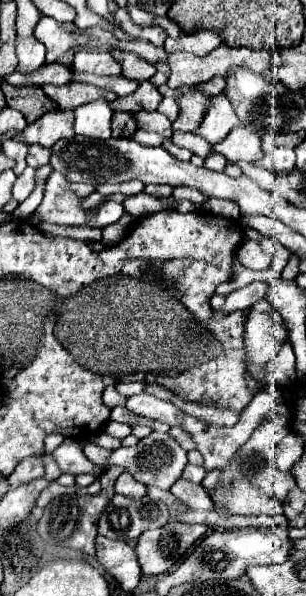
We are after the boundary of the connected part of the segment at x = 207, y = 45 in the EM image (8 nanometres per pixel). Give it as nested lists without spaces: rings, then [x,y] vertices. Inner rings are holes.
[[[199,31],[199,33],[191,33],[191,35],[179,35],[177,39],[167,37],[165,39],[165,51],[167,53],[175,53],[175,51],[189,51],[195,53],[197,57],[203,57],[207,53],[211,53],[215,47],[219,47],[223,41],[219,37],[219,33],[213,31]]]

